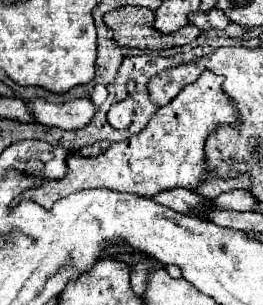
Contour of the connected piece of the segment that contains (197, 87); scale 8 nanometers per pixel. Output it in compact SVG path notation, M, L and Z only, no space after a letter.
M204 70L196 82L186 84L172 102L162 106L140 134L112 144L96 158L82 158L78 154L68 156L68 174L62 180L52 180L48 186L30 190L22 198L32 198L40 206L52 208L52 202L84 188L108 188L138 196L154 196L178 186L196 190L202 182L218 178L218 174L206 166L206 138L218 126L238 126L236 104L224 94L222 82L222 76Z

